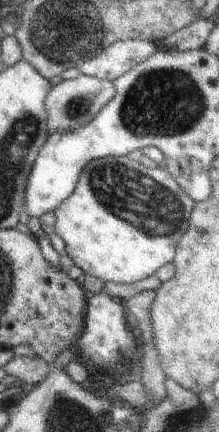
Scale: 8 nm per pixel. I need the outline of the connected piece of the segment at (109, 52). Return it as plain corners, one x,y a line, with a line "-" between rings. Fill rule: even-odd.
127,39
111,43
103,52
84,62
79,68
83,75
114,81
134,66
147,60
159,46
154,41

